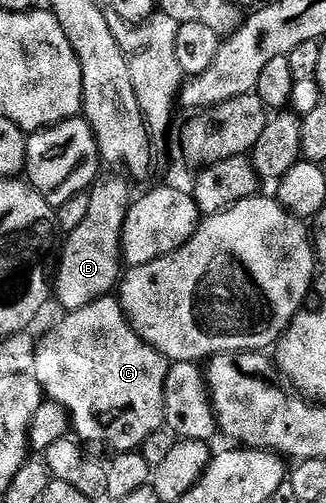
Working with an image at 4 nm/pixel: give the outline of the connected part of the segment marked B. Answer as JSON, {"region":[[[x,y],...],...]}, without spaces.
{"region":[[[100,176],[92,184],[87,197],[85,219],[75,229],[66,234],[67,242],[63,245],[63,254],[57,257],[59,274],[53,277],[53,297],[59,300],[63,311],[74,311],[93,303],[99,297],[106,297],[116,288],[121,277],[121,242],[123,240],[123,224],[127,218],[127,206],[132,200],[133,193],[127,190],[127,185],[119,177]]]}

